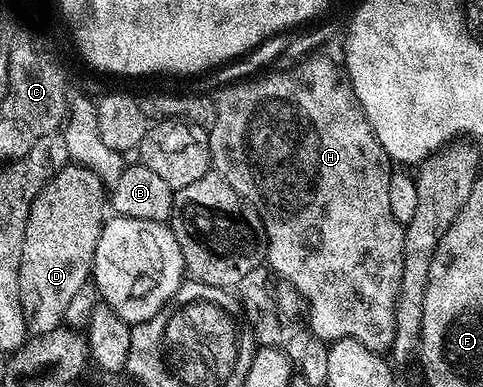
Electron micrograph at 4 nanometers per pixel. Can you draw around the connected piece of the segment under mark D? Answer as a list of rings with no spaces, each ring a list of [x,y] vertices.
[[[73,161],[63,167],[34,197],[26,221],[22,261],[18,269],[20,304],[29,336],[50,333],[61,326],[70,301],[77,295],[78,289],[89,282],[94,253],[98,249],[98,237],[106,222],[104,207],[106,211],[106,186],[103,181],[92,169]]]

